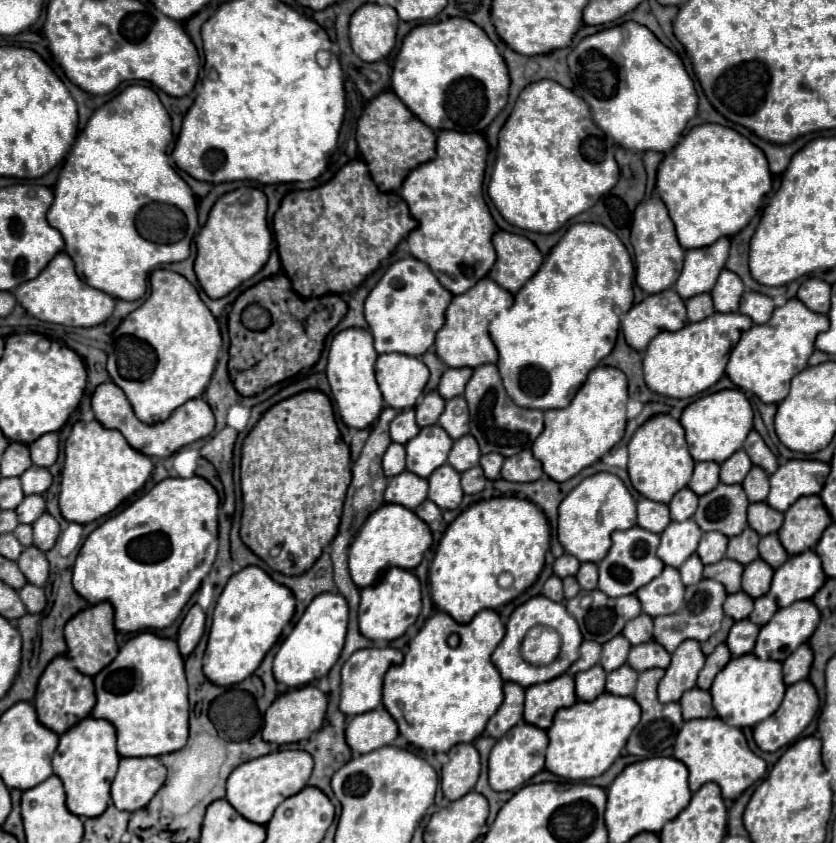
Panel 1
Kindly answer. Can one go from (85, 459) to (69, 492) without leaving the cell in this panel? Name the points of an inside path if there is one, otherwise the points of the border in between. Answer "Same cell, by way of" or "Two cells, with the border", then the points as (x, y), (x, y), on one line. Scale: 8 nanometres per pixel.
Same cell, by way of (84, 484)

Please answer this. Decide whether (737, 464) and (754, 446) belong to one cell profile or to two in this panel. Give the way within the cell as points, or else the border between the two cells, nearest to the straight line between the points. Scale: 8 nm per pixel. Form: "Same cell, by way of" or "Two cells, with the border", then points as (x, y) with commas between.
Two cells, with the border (743, 449), (748, 454), (748, 457), (752, 460), (753, 466)

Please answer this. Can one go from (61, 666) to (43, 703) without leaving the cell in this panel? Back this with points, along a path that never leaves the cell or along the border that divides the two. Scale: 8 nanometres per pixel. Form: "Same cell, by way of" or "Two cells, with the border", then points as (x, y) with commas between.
Same cell, by way of (58, 689), (47, 693)

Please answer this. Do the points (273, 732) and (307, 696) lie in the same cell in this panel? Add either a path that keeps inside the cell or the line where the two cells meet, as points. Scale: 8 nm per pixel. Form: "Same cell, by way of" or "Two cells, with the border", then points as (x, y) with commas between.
Same cell, by way of (282, 730), (286, 706)

